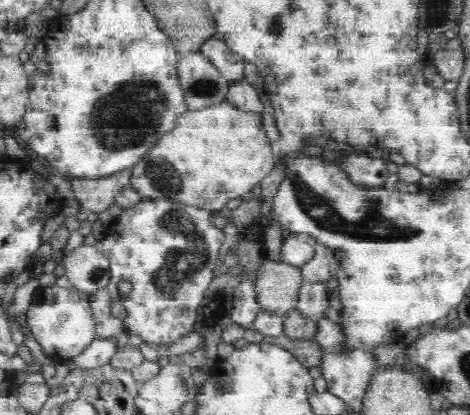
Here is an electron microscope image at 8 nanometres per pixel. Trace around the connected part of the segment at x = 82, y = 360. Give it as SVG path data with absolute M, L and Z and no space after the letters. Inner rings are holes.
M93 340L79 355L69 360L69 373L87 371L107 365L117 353L116 340Z

